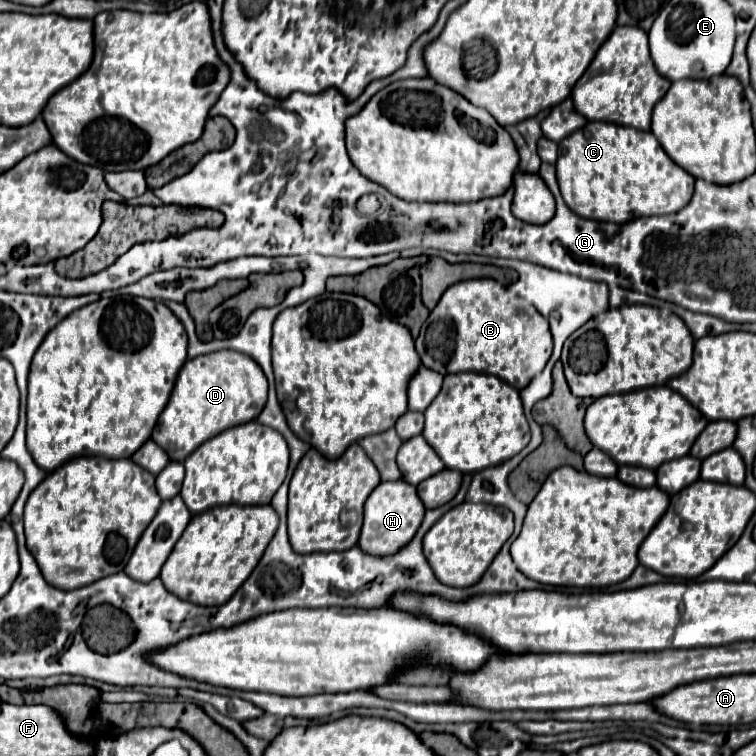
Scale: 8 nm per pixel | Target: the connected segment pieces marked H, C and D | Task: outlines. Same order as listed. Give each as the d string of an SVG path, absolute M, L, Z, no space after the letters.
M406 480L380 482L364 504L364 526L362 526L358 546L362 550L366 550L368 554L378 554L378 556L398 552L416 534L416 530L424 518L424 510L426 508L424 508L422 500L418 498L416 486L408 484Z
M588 122L582 130L570 134L560 142L556 176L560 184L560 192L564 202L582 218L594 218L602 222L618 222L634 220L638 216L654 216L654 214L672 214L684 208L694 192L694 176L682 170L672 158L664 152L660 142L650 130L638 130L630 126L620 126L612 122Z
M220 350L188 360L176 378L164 412L158 418L152 440L170 460L184 462L184 458L208 438L214 438L226 428L254 420L266 404L266 394L268 382L262 368L242 352Z

